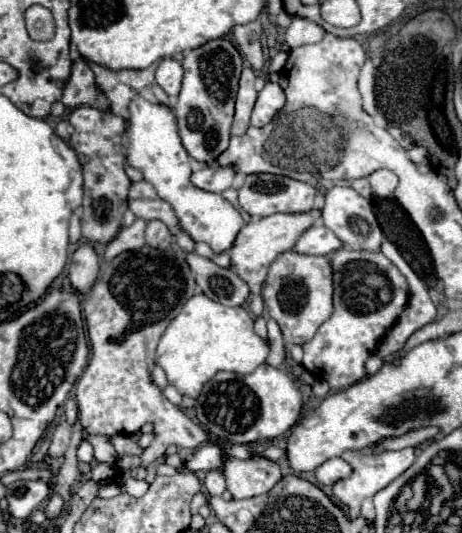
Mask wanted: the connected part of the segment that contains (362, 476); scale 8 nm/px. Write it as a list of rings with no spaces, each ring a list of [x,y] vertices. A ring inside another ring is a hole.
[[[367,447],[363,451],[345,451],[343,459],[353,467],[353,473],[351,473],[351,477],[337,481],[335,487],[333,487],[333,493],[341,503],[345,503],[349,507],[349,515],[357,517],[359,515],[359,505],[361,505],[363,499],[373,497],[377,491],[387,487],[395,477],[399,477],[405,469],[409,469],[413,465],[415,449],[407,447],[407,449],[401,449],[401,451],[389,451],[389,453],[373,455],[371,447]]]

